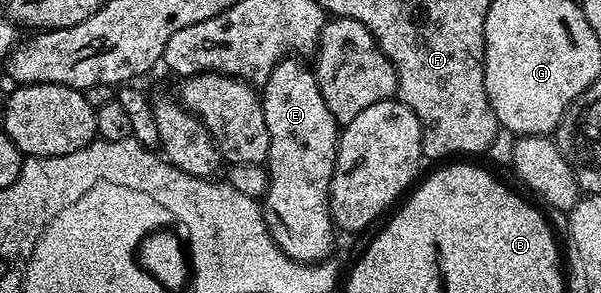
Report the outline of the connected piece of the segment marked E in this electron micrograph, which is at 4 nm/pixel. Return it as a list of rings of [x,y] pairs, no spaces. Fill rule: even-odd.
[[[294,56],[283,58],[273,67],[266,85],[261,89],[265,127],[269,127],[269,155],[265,162],[267,170],[267,190],[261,198],[263,218],[269,227],[269,235],[281,247],[285,255],[294,261],[304,261],[314,265],[317,261],[326,261],[332,256],[337,230],[331,219],[331,180],[333,167],[337,159],[341,126],[333,119],[325,99],[321,99],[319,84],[314,72],[302,65],[302,60]]]

